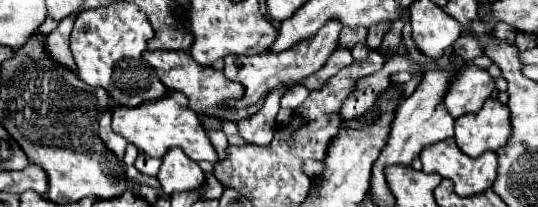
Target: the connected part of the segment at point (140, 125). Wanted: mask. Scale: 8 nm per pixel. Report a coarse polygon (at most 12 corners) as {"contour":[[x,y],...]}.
{"contour":[[182,92],[114,108],[112,128],[146,156],[178,146],[220,158]]}

